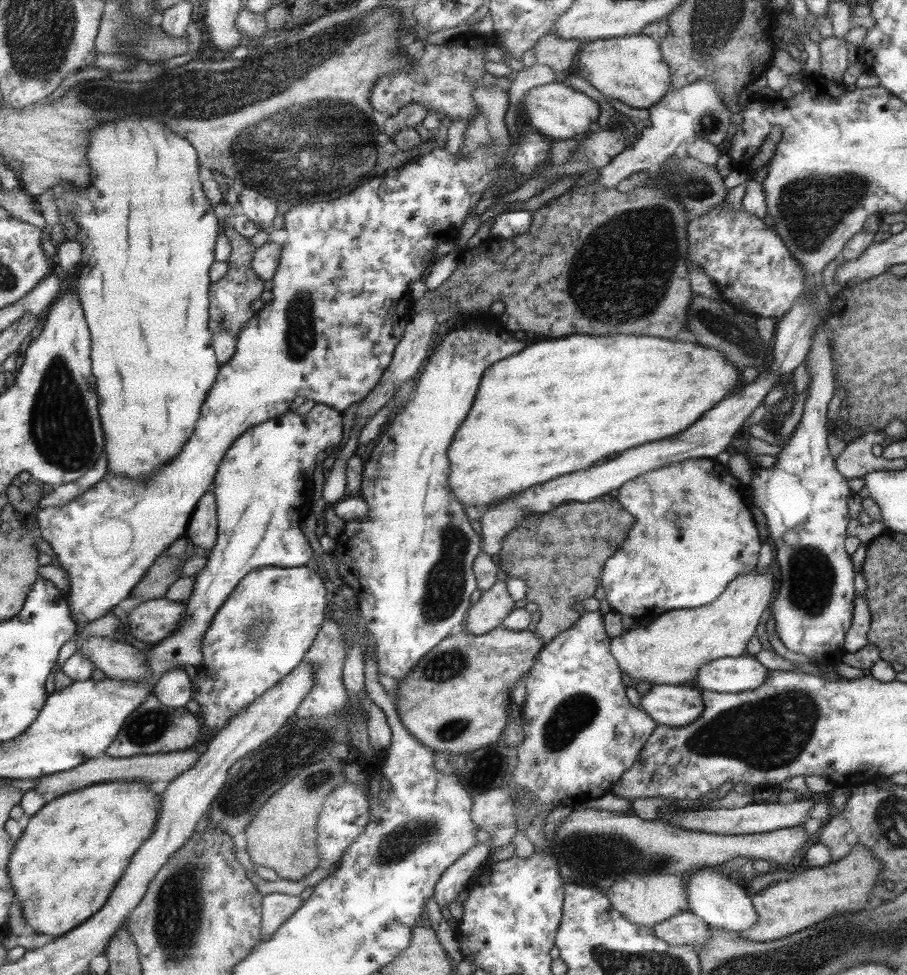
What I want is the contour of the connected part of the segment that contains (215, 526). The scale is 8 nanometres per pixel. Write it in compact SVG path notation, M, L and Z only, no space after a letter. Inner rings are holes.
M214 488L207 490L207 494L199 501L187 530L189 542L210 550L216 545L219 534L218 504Z

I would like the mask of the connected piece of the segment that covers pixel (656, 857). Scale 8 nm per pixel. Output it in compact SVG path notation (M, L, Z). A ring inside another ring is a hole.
M575 805L564 821L556 826L556 832L552 834L550 840L550 853L559 870L560 877L573 884L581 882L581 886L591 886L597 889L608 889L615 881L623 880L627 873L632 874L657 874L676 875L680 877L683 873L691 871L693 868L705 868L721 865L736 856L745 856L757 860L767 860L778 866L784 862L789 862L794 857L803 855L807 845L816 836L806 833L803 826L796 826L786 829L777 829L768 833L753 833L748 835L722 835L707 834L701 831L685 830L681 827L670 825L660 821L659 818L645 820L637 817L633 813L618 813L617 811L594 809L587 805Z

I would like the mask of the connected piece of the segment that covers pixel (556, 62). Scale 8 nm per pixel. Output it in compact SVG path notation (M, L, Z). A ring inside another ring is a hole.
M550 32L536 42L532 52L536 63L547 64L553 72L563 72L582 46L577 40L561 40L559 35Z

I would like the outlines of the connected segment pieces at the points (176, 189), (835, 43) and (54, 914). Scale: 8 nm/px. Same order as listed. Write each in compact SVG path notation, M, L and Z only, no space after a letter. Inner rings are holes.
M131 116L127 119L121 119L121 121L115 121L115 123L109 123L101 125L99 128L94 128L91 133L91 142L89 149L89 160L92 166L92 184L85 188L77 187L77 191L65 191L61 187L57 186L54 188L55 196L58 200L58 205L61 211L60 223L63 224L63 233L66 236L66 240L73 242L80 242L83 245L83 261L79 267L79 277L76 280L76 295L80 298L81 306L84 307L85 316L90 326L92 334L92 367L93 372L97 379L97 392L100 398L100 416L102 417L102 426L104 427L104 433L106 438L105 451L107 452L107 459L109 459L109 473L117 475L117 477L131 478L131 481L149 481L149 478L153 477L157 471L171 465L173 460L179 457L179 454L183 452L185 445L191 440L193 433L196 432L196 426L201 418L201 411L204 408L205 401L208 400L208 394L217 382L222 366L218 361L216 355L216 348L214 346L214 333L210 329L210 288L212 280L210 277L210 270L213 264L215 264L216 258L216 244L219 235L223 231L223 225L219 224L219 218L215 216L213 212L212 202L207 198L206 192L204 191L203 183L199 182L199 155L197 149L192 145L191 142L181 138L179 134L175 134L172 130L169 130L165 125L153 121L153 119L145 118L141 116Z
M823 38L818 44L820 53L820 75L831 82L842 82L841 76L847 68L847 50L841 39Z
M146 781L97 783L48 802L35 816L26 819L23 836L12 854L9 874L28 930L59 938L87 922L108 904L133 857L156 832L162 809L158 797Z

